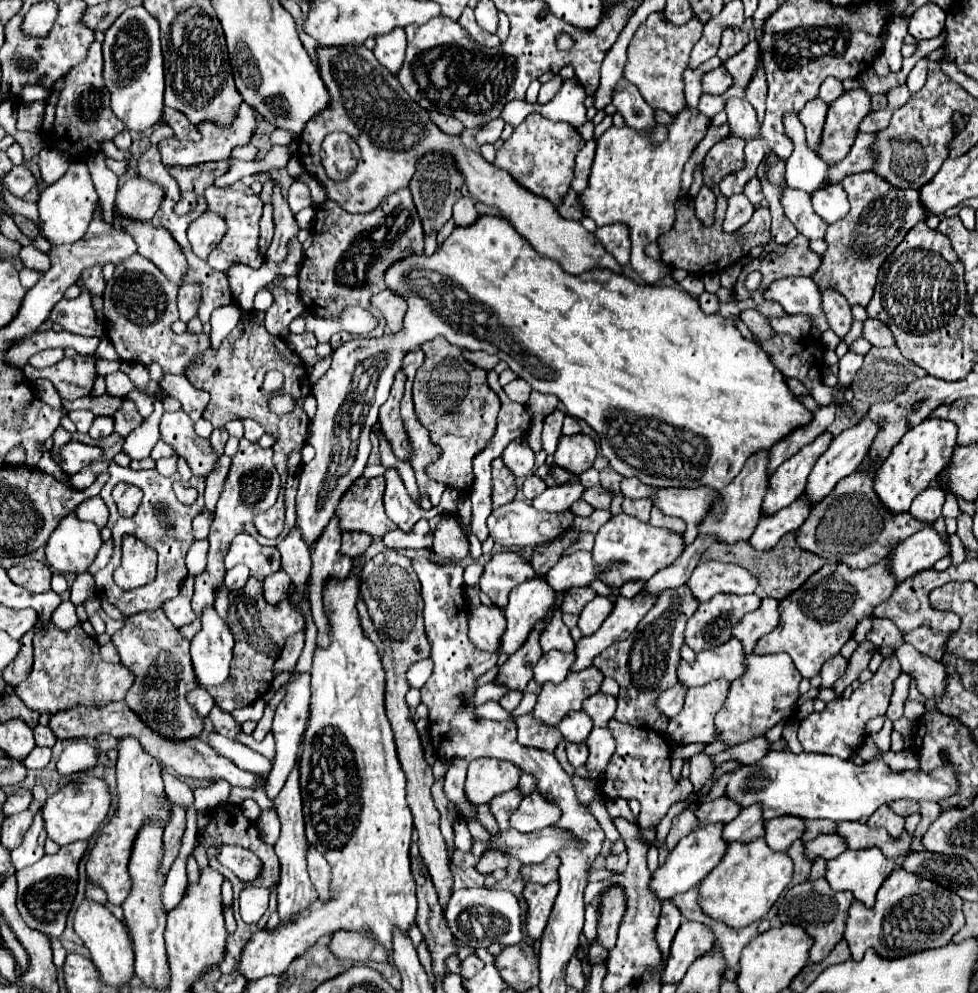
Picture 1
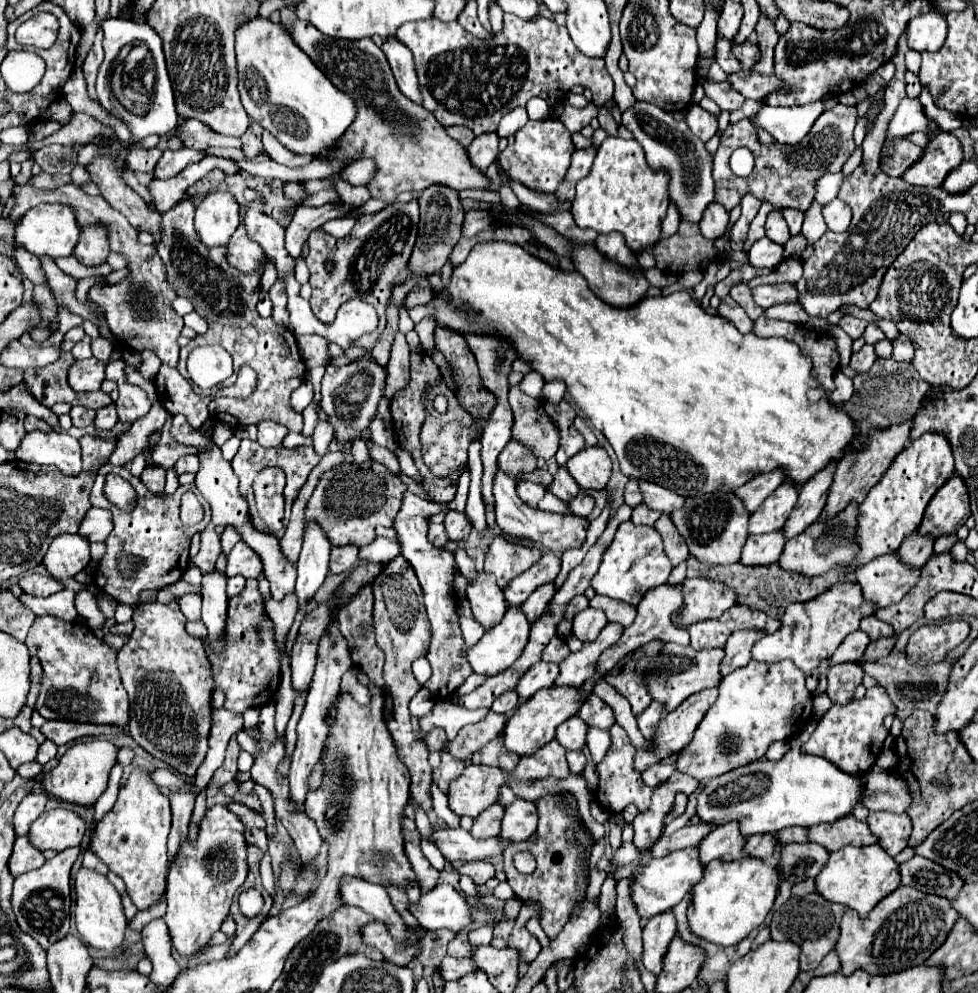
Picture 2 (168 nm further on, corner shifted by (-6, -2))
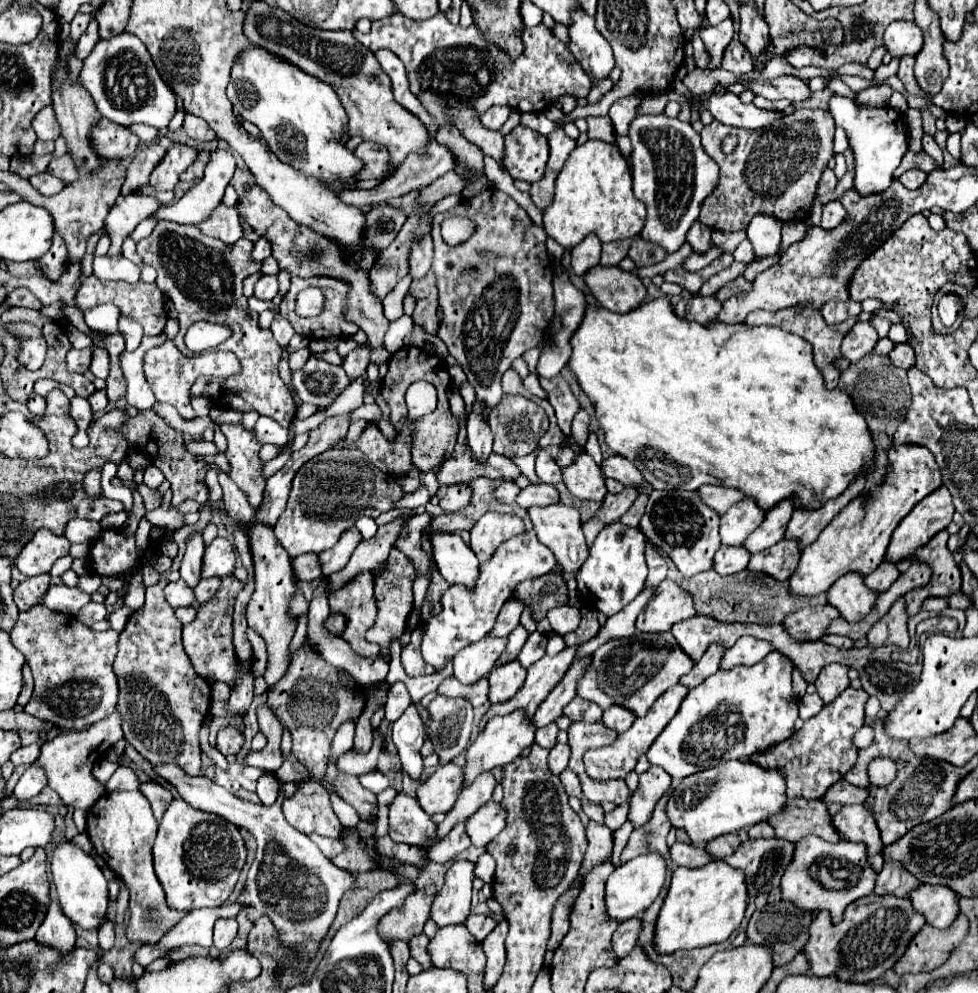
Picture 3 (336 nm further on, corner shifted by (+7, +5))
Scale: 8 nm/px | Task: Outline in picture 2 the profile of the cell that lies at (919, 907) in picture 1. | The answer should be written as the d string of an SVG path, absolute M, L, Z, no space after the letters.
M899 886L895 892L883 898L883 902L879 902L879 906L875 906L867 918L859 918L855 910L847 910L841 918L839 942L835 944L835 952L841 960L841 972L847 976L851 976L855 970L869 970L869 974L893 974L911 966L919 966L945 942L957 918L959 914L951 908L951 902L947 898L923 894L909 886Z

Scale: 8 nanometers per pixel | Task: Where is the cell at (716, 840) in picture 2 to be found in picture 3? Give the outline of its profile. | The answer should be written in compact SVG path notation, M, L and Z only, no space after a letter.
M676 841L676 843L670 847L670 859L672 859L676 865L702 867L702 865L706 865L706 863L712 861L712 855L706 851L704 845Z

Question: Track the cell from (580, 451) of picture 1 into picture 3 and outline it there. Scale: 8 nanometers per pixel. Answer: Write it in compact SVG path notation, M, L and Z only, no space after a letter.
M586 451L578 453L574 463L570 463L568 467L562 467L562 475L564 475L564 483L566 483L568 491L574 497L592 499L598 503L604 499L604 495L606 495L604 475Z

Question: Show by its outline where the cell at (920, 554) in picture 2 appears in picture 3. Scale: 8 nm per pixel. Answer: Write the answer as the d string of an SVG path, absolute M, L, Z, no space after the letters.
M882 561L870 575L866 575L866 585L876 587L876 591L886 591L898 577L900 577L900 571L896 563Z

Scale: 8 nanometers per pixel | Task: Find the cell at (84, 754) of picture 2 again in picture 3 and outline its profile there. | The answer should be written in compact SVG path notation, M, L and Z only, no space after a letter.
M114 711L114 715L110 715L108 719L104 719L102 723L90 725L88 729L58 733L52 741L46 741L46 743L42 745L40 757L38 757L32 765L18 765L18 767L14 769L12 777L6 781L4 795L12 795L14 785L18 783L20 775L22 775L28 767L40 767L40 769L46 771L48 787L54 789L68 807L88 811L88 809L94 805L94 801L106 793L106 785L100 783L100 781L94 777L94 773L92 773L96 761L100 759L98 749L100 749L100 745L102 745L102 753L106 753L106 751L110 749L110 745L114 745L114 743L120 741L122 737L124 737L124 735L122 735L122 727L120 727L120 719L118 719L118 713L116 713L116 711Z

